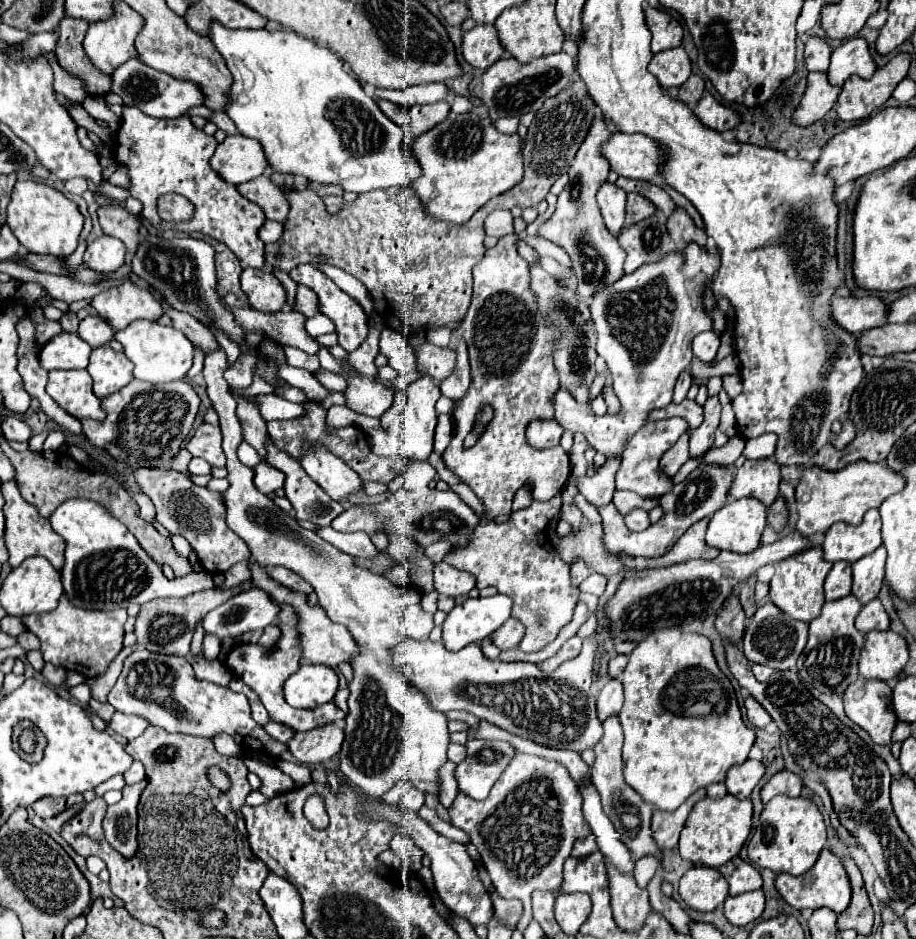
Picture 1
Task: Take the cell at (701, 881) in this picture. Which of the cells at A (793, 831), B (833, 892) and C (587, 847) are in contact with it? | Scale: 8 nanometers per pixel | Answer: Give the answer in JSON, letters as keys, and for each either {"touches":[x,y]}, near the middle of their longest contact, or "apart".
{"A":"apart","B":"apart","C":"apart"}

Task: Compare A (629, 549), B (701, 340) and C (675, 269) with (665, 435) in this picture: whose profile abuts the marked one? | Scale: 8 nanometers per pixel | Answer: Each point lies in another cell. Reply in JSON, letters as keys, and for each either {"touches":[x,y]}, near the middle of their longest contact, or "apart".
{"A":{"touches":[666,492]},"B":"apart","C":{"touches":[631,436]}}

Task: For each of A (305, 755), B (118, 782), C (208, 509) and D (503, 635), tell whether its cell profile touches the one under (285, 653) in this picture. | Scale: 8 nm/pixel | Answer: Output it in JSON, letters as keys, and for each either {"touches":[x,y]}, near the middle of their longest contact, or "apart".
{"A":{"touches":[315,726]},"B":"apart","C":"apart","D":"apart"}

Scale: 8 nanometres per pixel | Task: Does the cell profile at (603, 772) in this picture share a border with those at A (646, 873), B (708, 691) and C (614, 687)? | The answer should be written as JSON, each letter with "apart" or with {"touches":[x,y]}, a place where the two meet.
{"A":{"touches":[651,857]},"B":{"touches":[623,768]},"C":{"touches":[609,717]}}

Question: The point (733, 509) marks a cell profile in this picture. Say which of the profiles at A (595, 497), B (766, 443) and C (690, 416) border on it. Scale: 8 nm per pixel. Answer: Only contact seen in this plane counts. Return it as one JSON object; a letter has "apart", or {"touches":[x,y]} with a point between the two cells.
{"A":"apart","B":"apart","C":"apart"}

